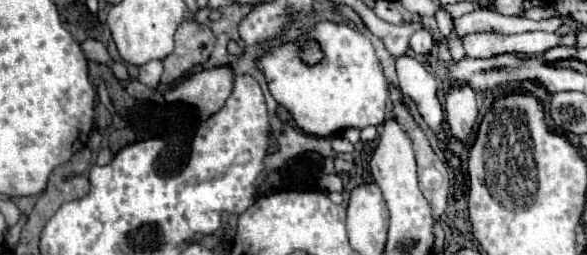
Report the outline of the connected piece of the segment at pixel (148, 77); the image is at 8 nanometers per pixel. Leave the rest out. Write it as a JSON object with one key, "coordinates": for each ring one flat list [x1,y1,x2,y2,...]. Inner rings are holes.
{"coordinates":[[150,61,140,67,140,77,138,81,148,85,148,87,158,87,162,75,162,61]]}

